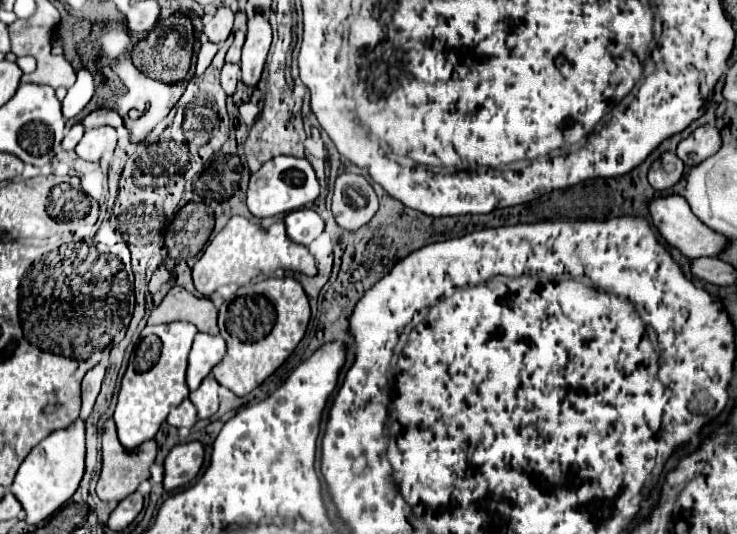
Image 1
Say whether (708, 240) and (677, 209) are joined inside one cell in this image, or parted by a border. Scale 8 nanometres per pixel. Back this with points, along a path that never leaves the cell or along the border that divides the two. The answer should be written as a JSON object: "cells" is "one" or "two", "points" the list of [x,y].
{"cells":"one","points":[[687,228]]}

